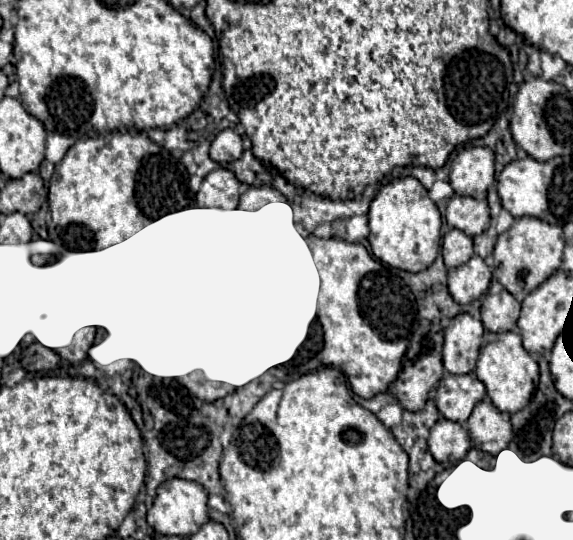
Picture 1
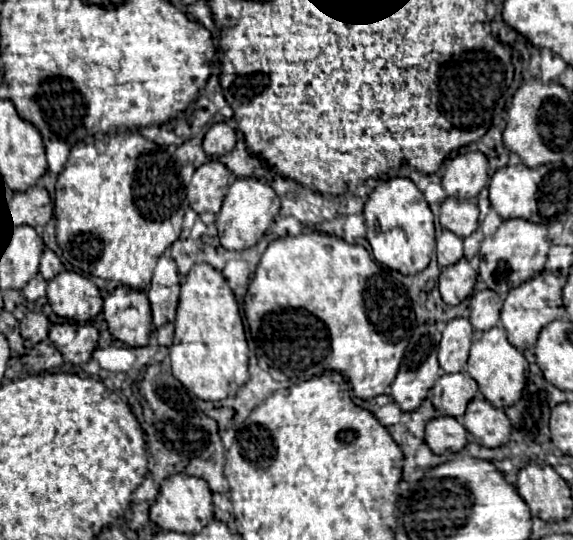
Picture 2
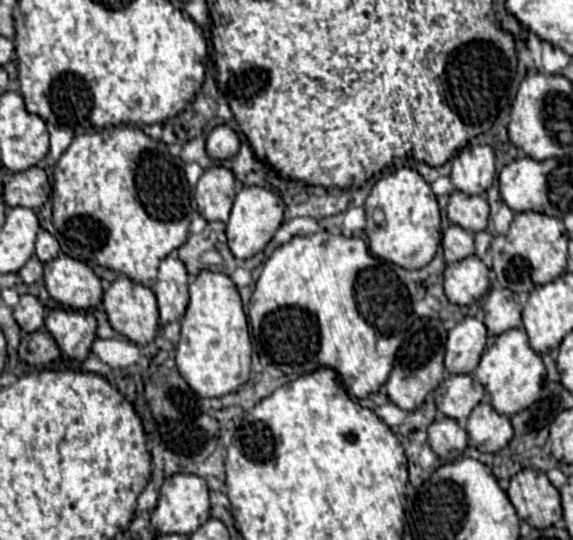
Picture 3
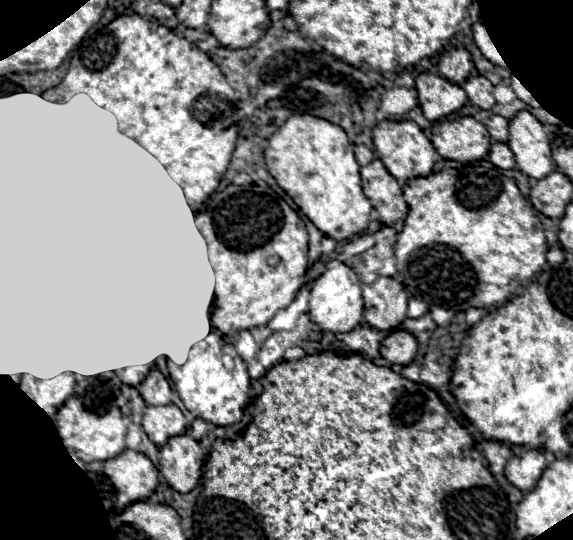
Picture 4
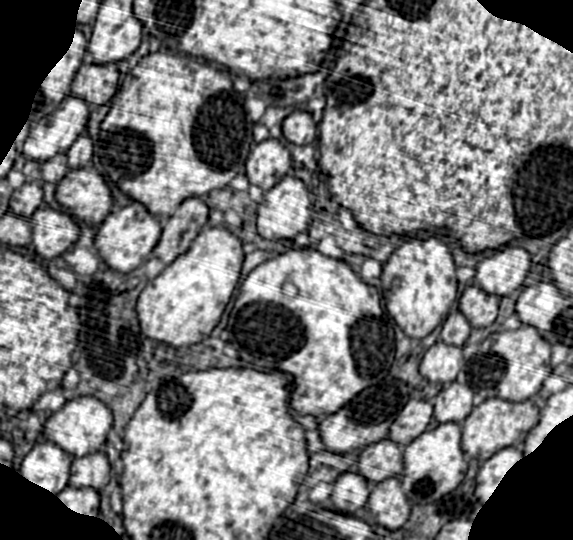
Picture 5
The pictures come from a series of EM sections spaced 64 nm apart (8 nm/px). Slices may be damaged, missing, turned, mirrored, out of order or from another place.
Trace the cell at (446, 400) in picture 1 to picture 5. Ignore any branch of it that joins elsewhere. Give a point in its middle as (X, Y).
(380, 460)

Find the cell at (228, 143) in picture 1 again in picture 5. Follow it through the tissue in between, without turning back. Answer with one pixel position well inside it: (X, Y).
(298, 129)

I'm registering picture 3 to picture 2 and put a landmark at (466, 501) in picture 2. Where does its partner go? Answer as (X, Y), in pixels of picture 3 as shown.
(461, 507)

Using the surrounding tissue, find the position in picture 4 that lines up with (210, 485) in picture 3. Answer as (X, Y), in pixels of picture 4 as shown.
(223, 48)

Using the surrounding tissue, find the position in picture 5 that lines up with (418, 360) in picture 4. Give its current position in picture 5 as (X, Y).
(302, 107)

